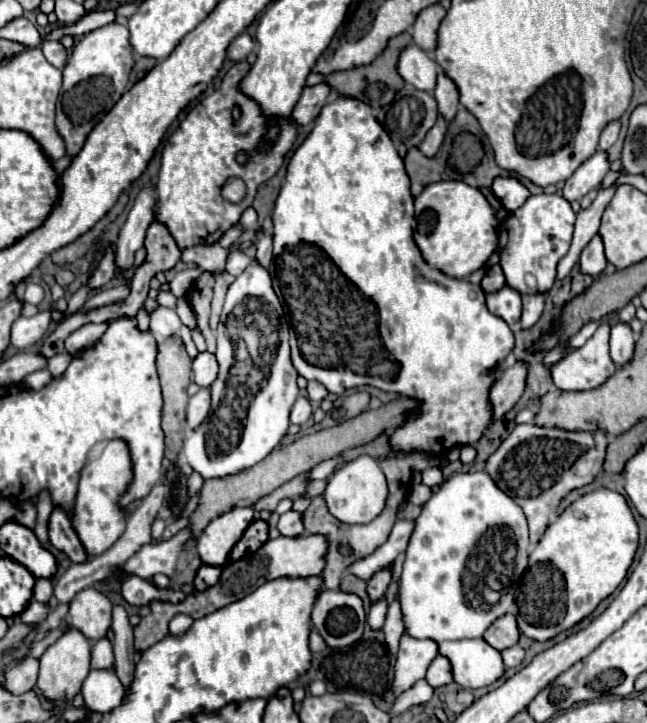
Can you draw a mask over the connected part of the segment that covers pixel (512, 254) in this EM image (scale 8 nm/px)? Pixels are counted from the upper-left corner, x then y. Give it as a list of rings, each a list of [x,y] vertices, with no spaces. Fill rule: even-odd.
[[[559,194],[529,196],[527,202],[511,212],[499,230],[499,266],[507,284],[521,294],[547,292],[555,282],[557,262],[567,254],[573,238],[575,212],[571,204]]]

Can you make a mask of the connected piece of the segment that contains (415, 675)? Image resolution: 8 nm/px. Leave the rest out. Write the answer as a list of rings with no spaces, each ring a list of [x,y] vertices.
[[[411,636],[401,638],[397,662],[395,662],[395,678],[391,682],[391,692],[399,698],[405,690],[409,690],[415,682],[425,678],[427,666],[437,656],[433,640],[417,640]]]

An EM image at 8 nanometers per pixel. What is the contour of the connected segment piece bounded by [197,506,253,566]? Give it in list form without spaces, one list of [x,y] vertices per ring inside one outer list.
[[[231,508],[207,524],[197,538],[197,552],[203,564],[223,566],[231,548],[239,542],[247,526],[253,522],[253,508]]]

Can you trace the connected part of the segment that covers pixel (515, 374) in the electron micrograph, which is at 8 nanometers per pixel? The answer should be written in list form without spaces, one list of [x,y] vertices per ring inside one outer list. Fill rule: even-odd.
[[[515,362],[511,368],[503,368],[497,374],[497,380],[493,382],[489,390],[489,404],[493,408],[493,422],[503,418],[521,398],[523,386],[525,386],[527,368],[521,362]]]

